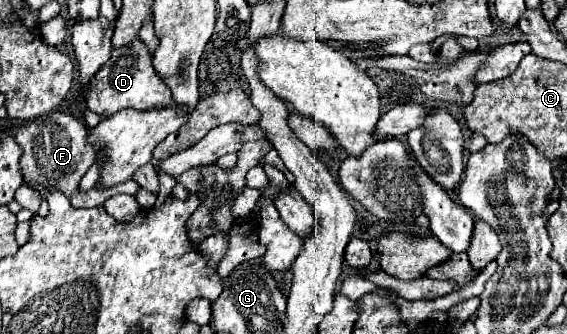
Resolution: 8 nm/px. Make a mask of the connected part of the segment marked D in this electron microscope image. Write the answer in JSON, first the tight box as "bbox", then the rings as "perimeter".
{"bbox":[84,37,174,115],"perimeter":[[[140,37],[132,39],[128,43],[130,47],[116,47],[112,49],[110,59],[96,71],[96,75],[88,81],[84,99],[86,107],[98,115],[102,113],[116,113],[120,109],[132,107],[136,111],[152,109],[152,107],[162,107],[162,105],[174,105],[170,91],[164,83],[160,83],[154,67],[152,67],[152,55],[148,47],[142,43]]]}

